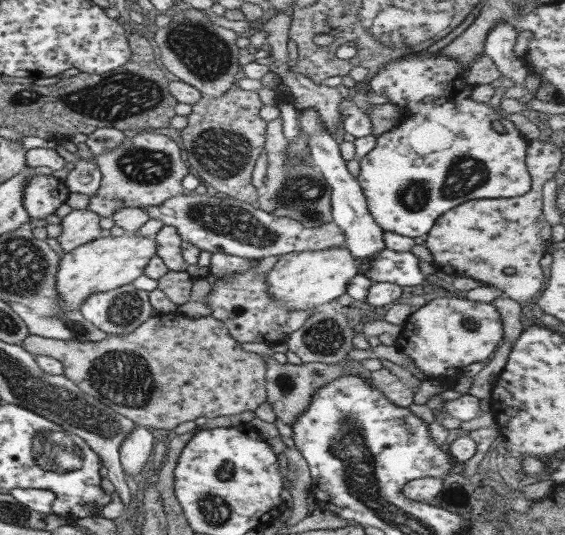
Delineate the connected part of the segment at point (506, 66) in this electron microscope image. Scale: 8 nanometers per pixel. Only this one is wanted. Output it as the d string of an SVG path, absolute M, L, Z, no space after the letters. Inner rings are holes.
M499 21L486 36L484 52L487 53L499 67L503 78L509 78L517 84L525 86L527 76L526 60L517 56L514 51L518 32L514 27L515 22Z

